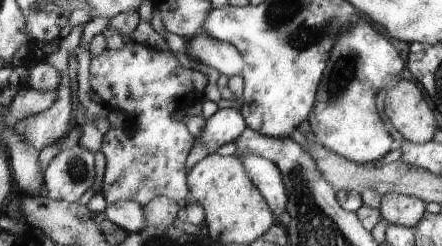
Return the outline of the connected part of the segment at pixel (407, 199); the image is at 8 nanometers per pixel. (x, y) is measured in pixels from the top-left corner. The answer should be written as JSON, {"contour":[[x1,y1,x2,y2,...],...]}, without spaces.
{"contour":[[389,192,382,197,379,212,389,224,414,228,426,215,426,206,418,197]]}

